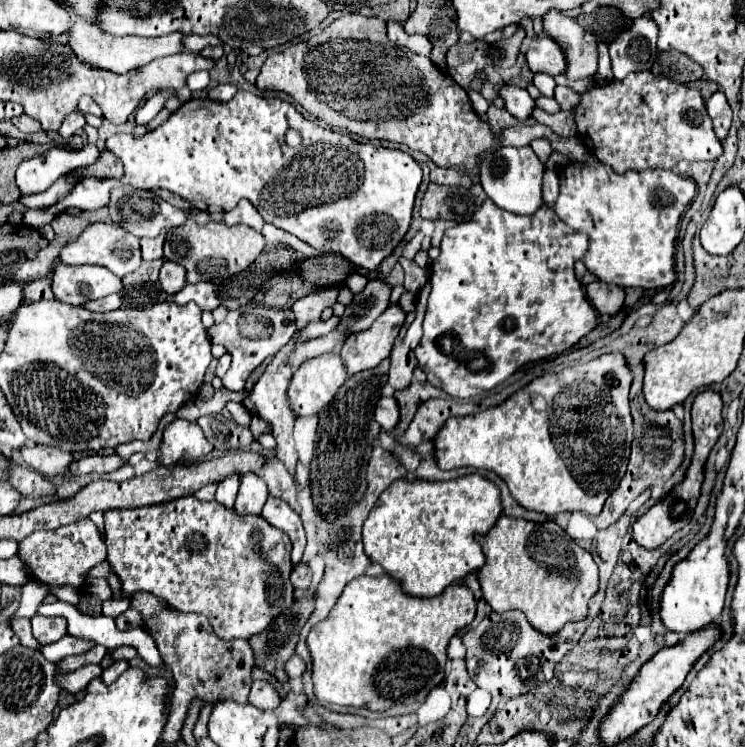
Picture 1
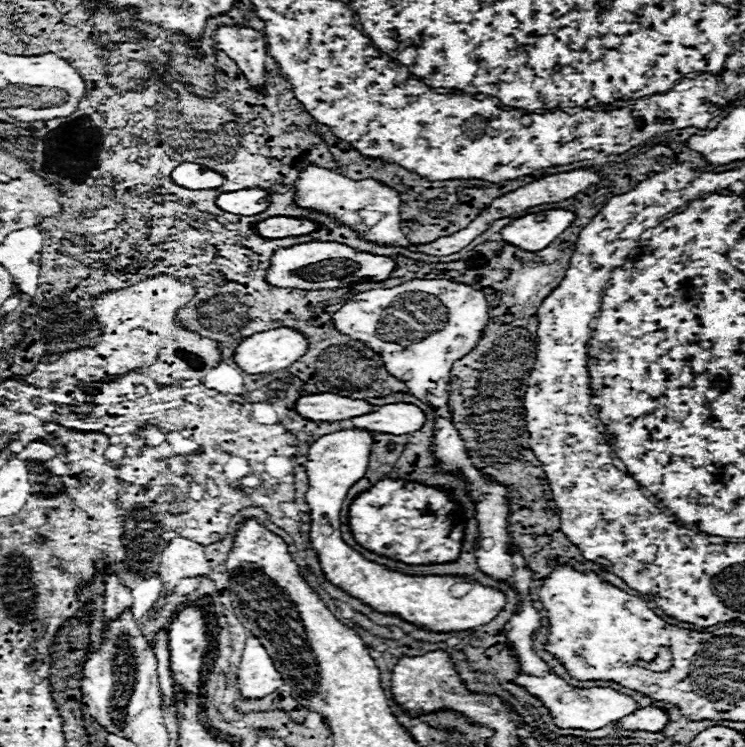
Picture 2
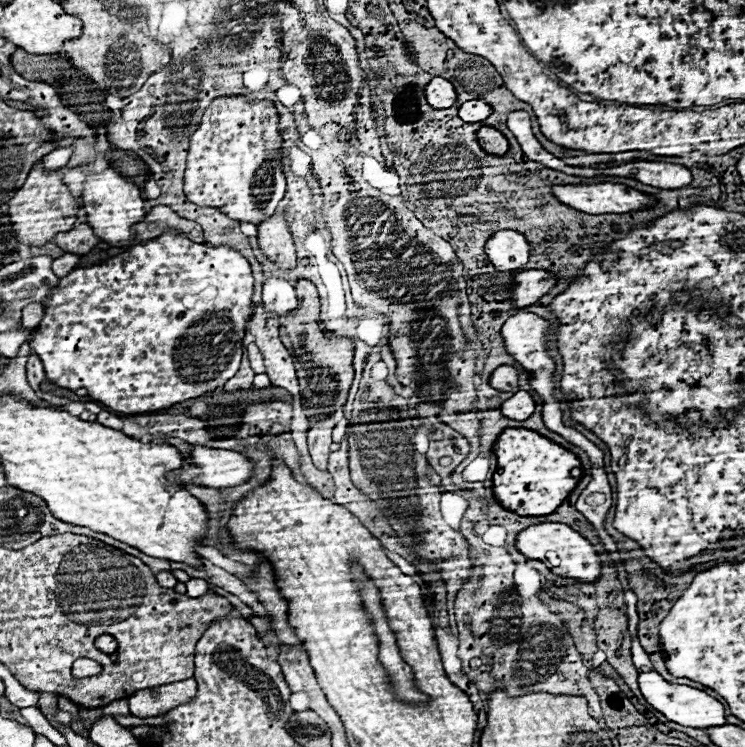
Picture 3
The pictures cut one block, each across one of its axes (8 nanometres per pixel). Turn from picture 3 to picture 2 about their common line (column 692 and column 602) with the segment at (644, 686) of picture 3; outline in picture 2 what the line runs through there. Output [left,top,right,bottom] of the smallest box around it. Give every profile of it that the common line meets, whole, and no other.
[516,664,638,730]

